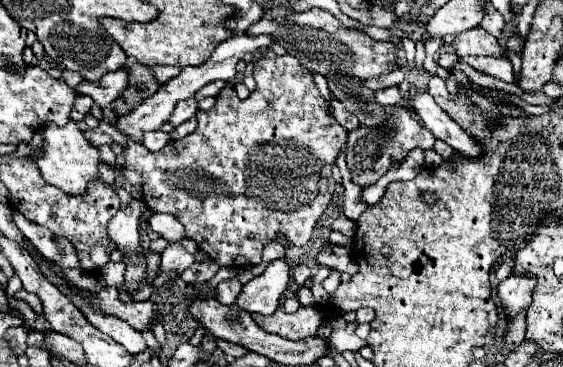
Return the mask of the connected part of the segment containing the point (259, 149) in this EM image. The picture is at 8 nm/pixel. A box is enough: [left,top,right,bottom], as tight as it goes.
[123,54,347,268]

